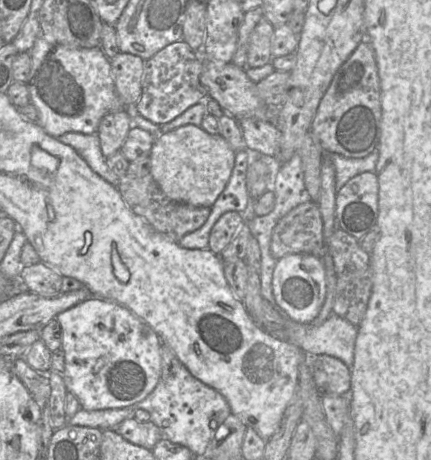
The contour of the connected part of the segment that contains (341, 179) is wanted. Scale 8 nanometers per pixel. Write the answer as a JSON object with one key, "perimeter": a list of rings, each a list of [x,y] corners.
{"perimeter":[[[378,148],[363,158],[346,158],[336,153],[324,153],[324,158],[326,158],[326,154],[335,167],[337,192],[356,175],[363,172],[374,172],[379,158]]]}

